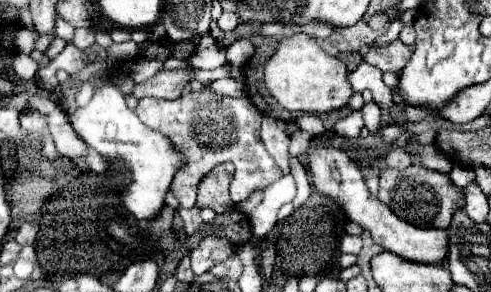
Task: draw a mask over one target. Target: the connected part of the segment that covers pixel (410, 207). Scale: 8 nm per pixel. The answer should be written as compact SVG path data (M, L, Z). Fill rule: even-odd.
M412 167L412 171L384 169L380 175L378 199L386 203L392 213L416 227L446 229L452 219L452 209L464 205L464 193L452 185L450 177L424 167Z

